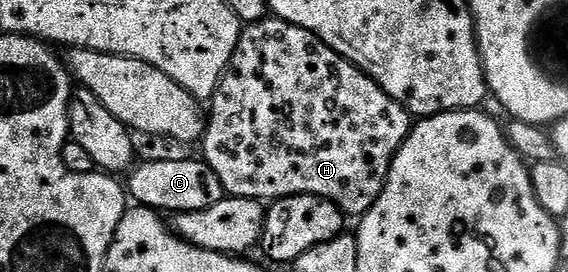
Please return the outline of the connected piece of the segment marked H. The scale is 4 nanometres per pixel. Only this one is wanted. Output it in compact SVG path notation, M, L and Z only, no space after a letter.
M265 17L261 23L249 23L241 30L236 51L232 54L232 60L228 62L223 77L220 78L220 84L212 94L210 106L212 106L212 112L209 110L206 115L202 158L210 165L210 169L214 169L218 181L222 181L225 196L234 199L275 201L295 195L313 195L329 199L348 217L352 217L352 215L363 217L372 208L374 201L378 201L390 165L414 126L413 115L398 101L394 101L394 97L390 97L384 92L365 71L359 71L353 63L346 61L338 53L334 53L334 49L330 49L330 45L326 45L326 41L322 41L317 35L310 33L310 29L290 25L275 17Z

